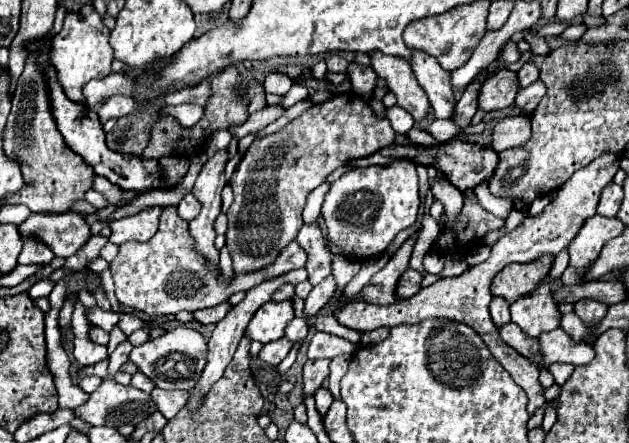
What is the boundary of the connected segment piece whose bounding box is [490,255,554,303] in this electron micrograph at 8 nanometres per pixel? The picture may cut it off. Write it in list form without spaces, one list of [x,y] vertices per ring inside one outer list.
[[[544,255],[544,259],[536,259],[532,263],[512,263],[504,267],[504,271],[500,271],[492,281],[492,295],[500,295],[512,303],[518,297],[532,293],[548,277],[552,261],[552,255]]]

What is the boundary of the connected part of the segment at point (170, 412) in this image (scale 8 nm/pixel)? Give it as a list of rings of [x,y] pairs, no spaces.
[[[155,388],[151,392],[151,397],[164,417],[169,420],[173,418],[181,409],[180,405],[185,405],[190,397],[191,391],[183,390],[163,390]]]

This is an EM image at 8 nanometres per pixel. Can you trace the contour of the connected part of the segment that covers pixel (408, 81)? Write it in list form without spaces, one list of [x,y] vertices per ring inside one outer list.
[[[372,51],[370,67],[376,71],[380,79],[388,83],[388,89],[398,97],[398,105],[404,107],[416,121],[420,121],[430,103],[406,59],[398,59],[396,55],[384,55],[382,51]]]

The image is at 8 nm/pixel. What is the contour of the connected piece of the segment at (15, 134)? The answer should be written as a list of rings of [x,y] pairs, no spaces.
[[[34,51],[26,61],[12,97],[8,125],[4,129],[4,151],[20,163],[24,175],[24,187],[6,201],[10,205],[24,203],[32,213],[64,213],[70,211],[76,199],[84,199],[84,193],[92,187],[94,171],[64,143],[56,127],[56,119],[50,111],[48,81],[44,77],[44,67],[38,61],[40,55],[42,51]]]

